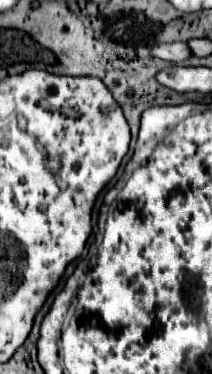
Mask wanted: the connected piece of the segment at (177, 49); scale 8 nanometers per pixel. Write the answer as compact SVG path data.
M165 43L161 47L153 47L153 55L159 57L159 59L177 63L177 65L181 65L183 61L193 57L189 45L185 45L185 43Z

